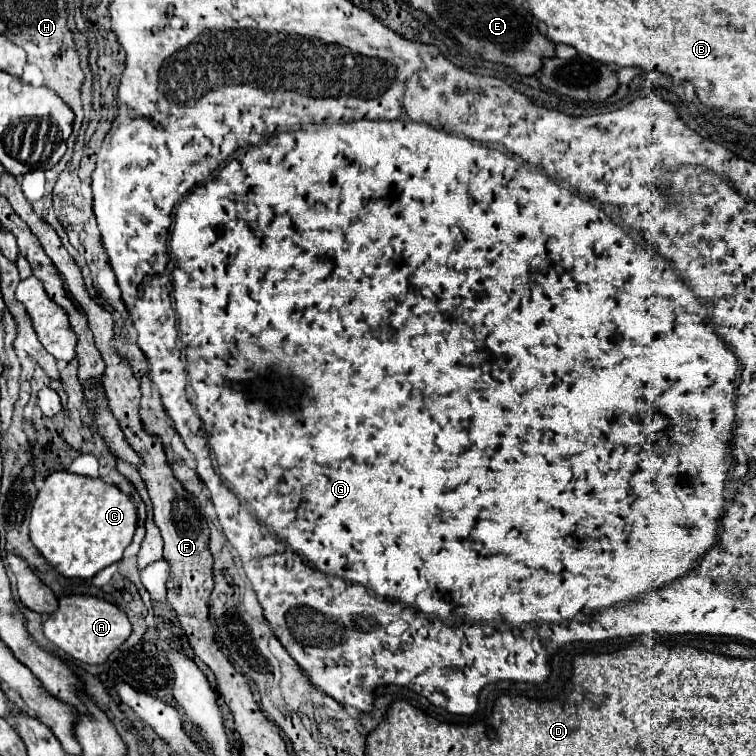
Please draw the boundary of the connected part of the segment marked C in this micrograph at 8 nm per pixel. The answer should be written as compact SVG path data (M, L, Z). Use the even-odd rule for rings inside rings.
M59 470L47 476L31 510L31 542L65 578L93 578L99 570L119 562L133 538L137 508L117 486L101 478L83 478Z

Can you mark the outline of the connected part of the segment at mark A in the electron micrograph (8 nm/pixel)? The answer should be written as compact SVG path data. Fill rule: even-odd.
M63 596L57 612L43 622L45 636L69 658L83 664L103 664L131 634L131 622L115 604L95 596Z

